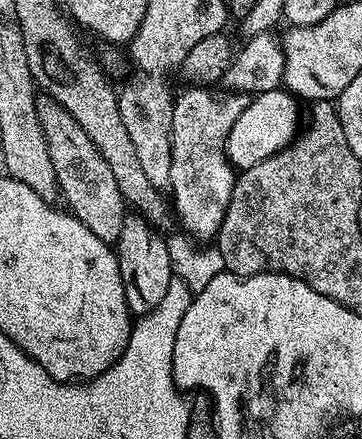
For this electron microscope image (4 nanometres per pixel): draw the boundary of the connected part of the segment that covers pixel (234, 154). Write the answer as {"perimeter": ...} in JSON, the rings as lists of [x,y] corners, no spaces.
{"perimeter":[[[283,88],[255,94],[242,115],[235,120],[227,139],[225,153],[233,168],[243,171],[256,166],[262,159],[276,154],[293,140],[300,129],[299,102],[289,91]]]}

